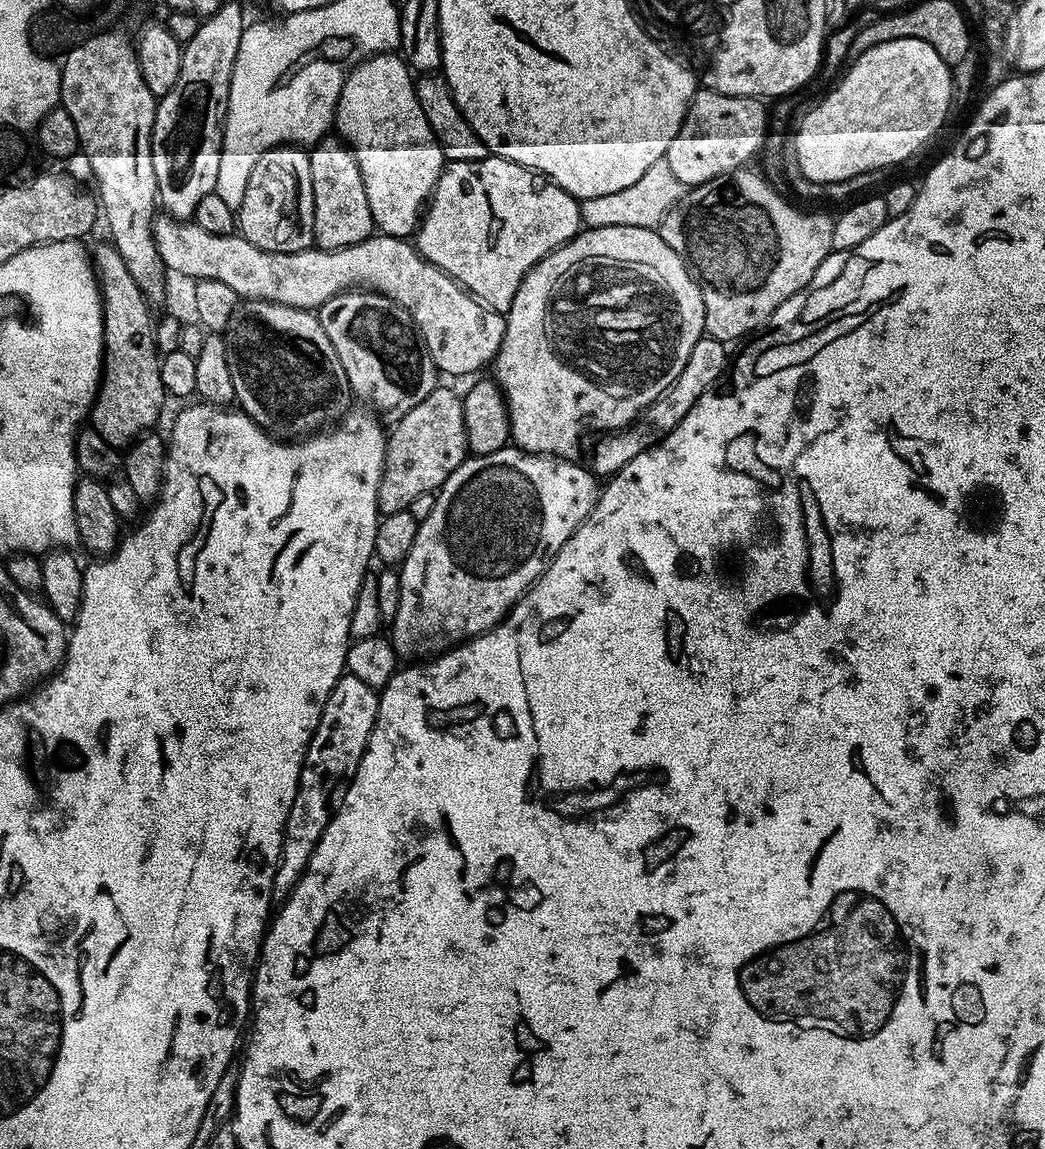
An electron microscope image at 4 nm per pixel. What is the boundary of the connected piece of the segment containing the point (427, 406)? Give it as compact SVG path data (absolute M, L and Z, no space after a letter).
M436 387L391 428L386 436L384 473L378 486L378 506L384 516L408 511L418 494L436 492L469 455L464 402L459 391Z

